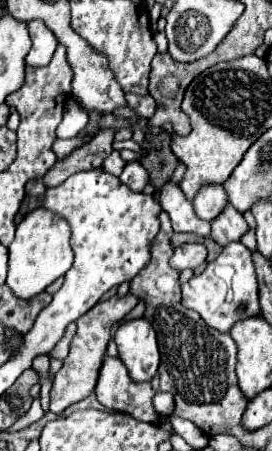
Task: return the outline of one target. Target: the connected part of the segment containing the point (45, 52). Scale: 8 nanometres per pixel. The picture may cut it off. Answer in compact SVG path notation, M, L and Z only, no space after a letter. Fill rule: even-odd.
M35 19L29 21L29 37L33 41L31 51L25 57L25 63L31 67L43 67L49 63L49 59L53 57L53 51L57 47L57 39L55 35L45 27L43 21Z

